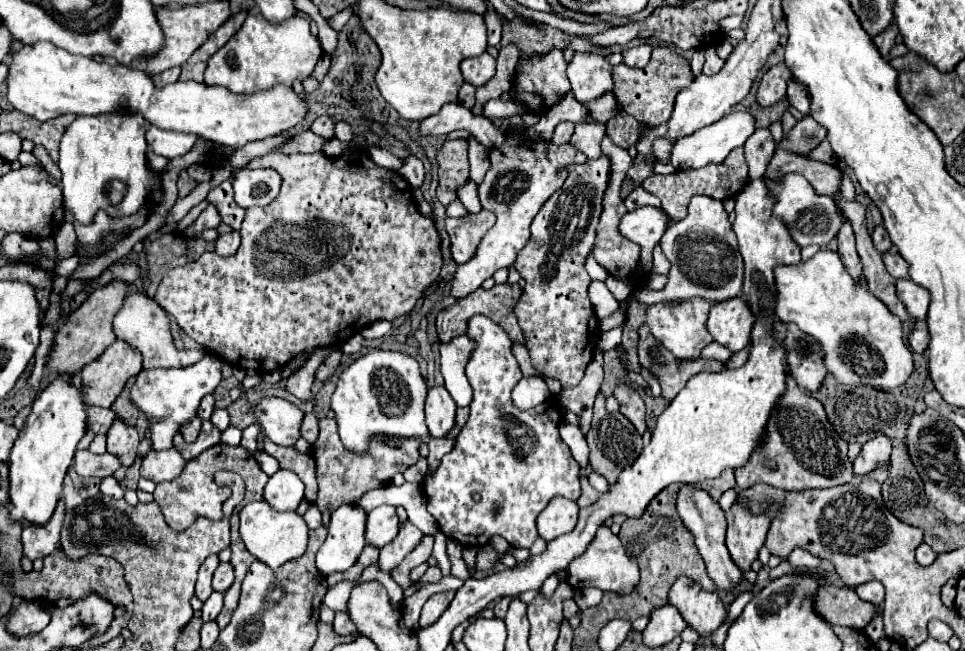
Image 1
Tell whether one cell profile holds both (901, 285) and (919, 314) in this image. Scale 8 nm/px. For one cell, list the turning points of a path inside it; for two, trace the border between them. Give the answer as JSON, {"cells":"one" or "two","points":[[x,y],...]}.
{"cells":"one","points":[[909,296]]}

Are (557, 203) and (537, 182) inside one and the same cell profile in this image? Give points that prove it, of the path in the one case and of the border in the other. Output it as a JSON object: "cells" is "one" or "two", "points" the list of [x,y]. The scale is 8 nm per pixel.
{"cells":"two","points":[[531,233],[531,225],[536,214],[538,214],[540,208],[543,208],[546,200],[564,184],[566,178],[568,178],[568,166],[575,164]]}

